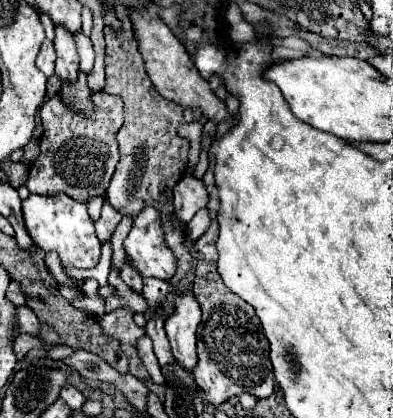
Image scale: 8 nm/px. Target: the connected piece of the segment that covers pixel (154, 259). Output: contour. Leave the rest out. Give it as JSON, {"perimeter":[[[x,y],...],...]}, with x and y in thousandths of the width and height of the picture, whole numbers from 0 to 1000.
{"perimeter":[[[372,493],[341,526],[331,560],[316,574],[316,598],[321,612],[331,617],[331,636],[361,660],[361,665],[407,665],[407,670],[433,670],[448,646],[453,646],[453,622],[443,612],[443,603],[427,593],[422,584],[422,555],[412,545],[412,517],[397,498]]]}

